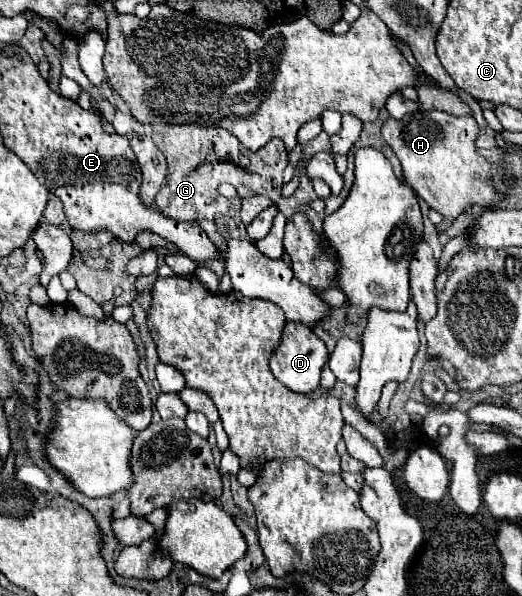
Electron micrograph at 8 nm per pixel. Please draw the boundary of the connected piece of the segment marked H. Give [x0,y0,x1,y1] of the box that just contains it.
[382,110,506,220]

